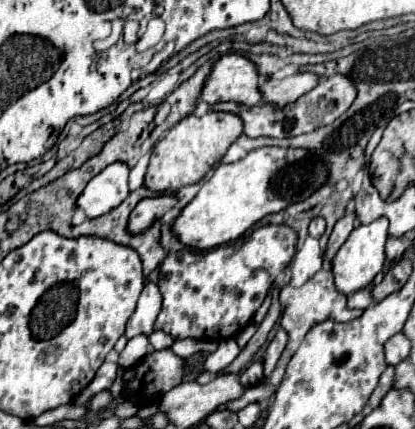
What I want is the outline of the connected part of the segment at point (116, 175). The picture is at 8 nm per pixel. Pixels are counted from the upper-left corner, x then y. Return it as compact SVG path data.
M113 163L103 169L77 199L77 207L85 211L89 219L101 217L121 205L129 195L129 167L125 163Z

